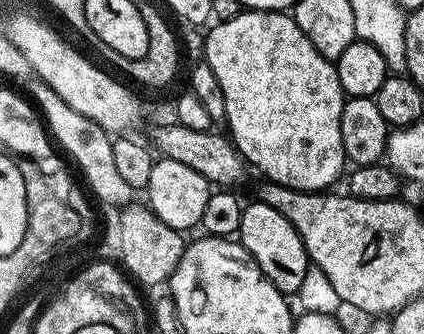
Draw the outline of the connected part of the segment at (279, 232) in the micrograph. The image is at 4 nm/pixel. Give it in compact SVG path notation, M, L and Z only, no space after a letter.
M262 202L248 203L241 214L241 226L237 239L257 262L257 266L273 282L273 286L284 294L298 293L309 267L306 248L297 230L284 214L273 210Z

